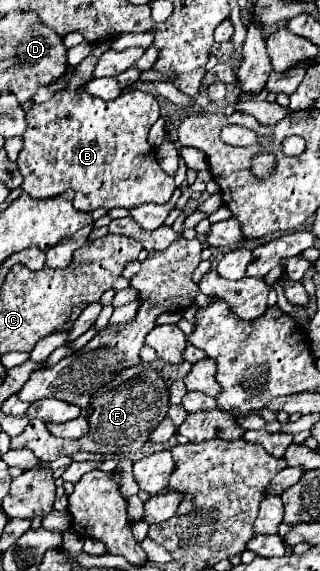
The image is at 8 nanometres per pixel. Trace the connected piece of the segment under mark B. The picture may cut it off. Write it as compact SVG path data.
M61 89L49 101L33 105L27 113L27 129L23 133L23 149L17 167L23 175L21 189L33 199L57 197L69 189L75 191L75 209L93 211L97 207L133 209L141 203L163 205L175 191L175 181L157 163L155 149L147 143L151 125L159 119L159 103L143 91L125 91L121 99L103 101L89 95L85 89Z

